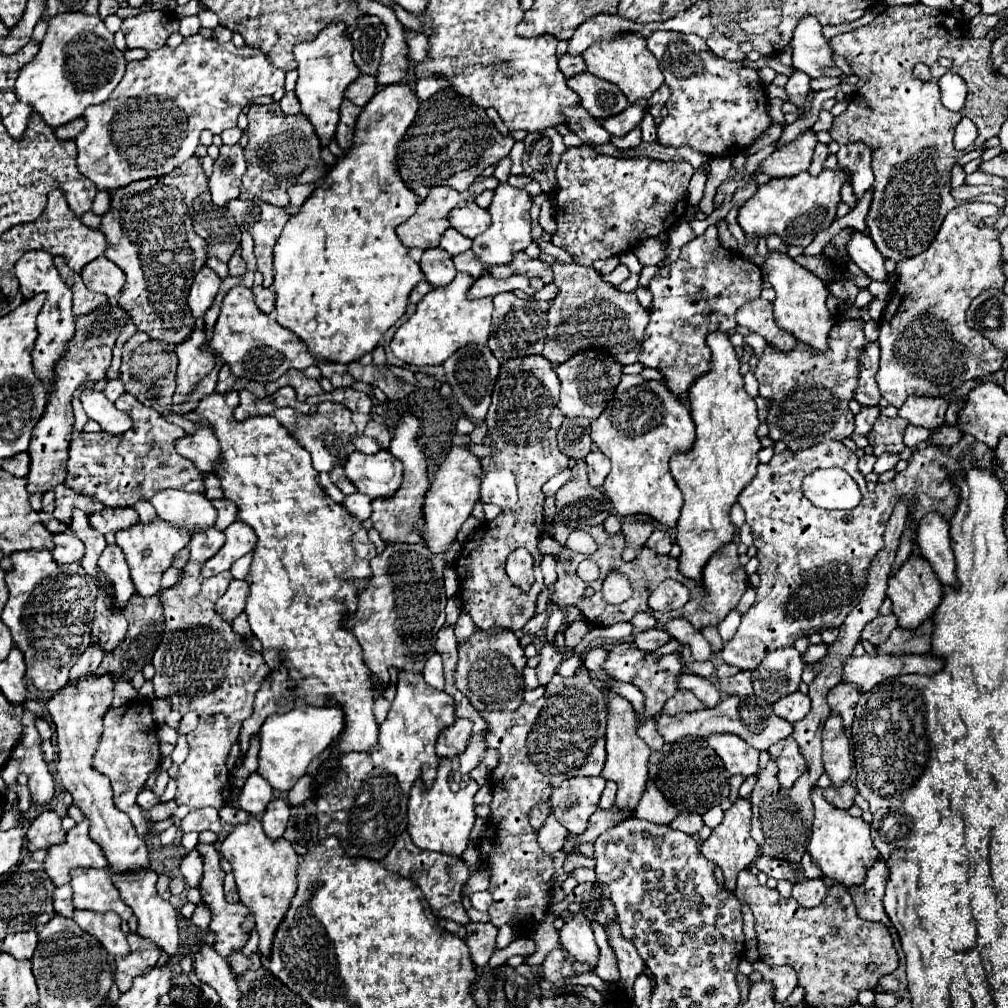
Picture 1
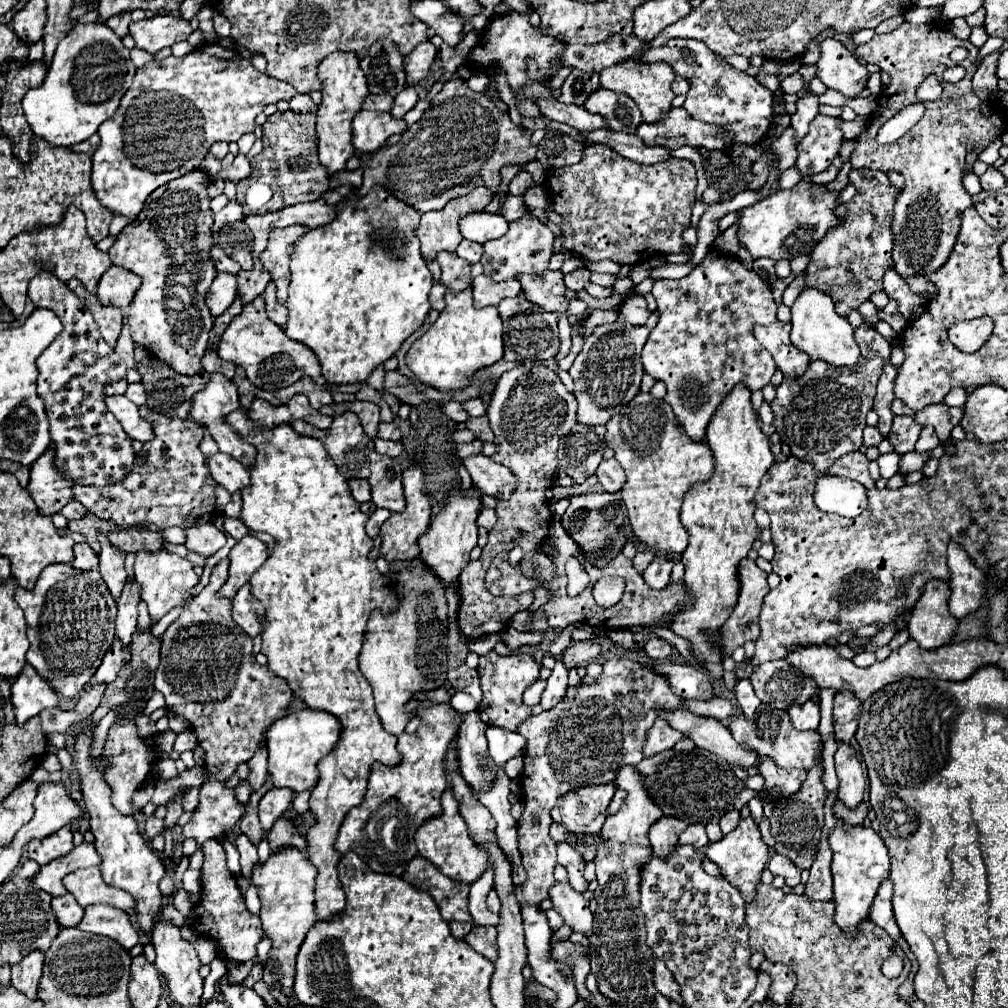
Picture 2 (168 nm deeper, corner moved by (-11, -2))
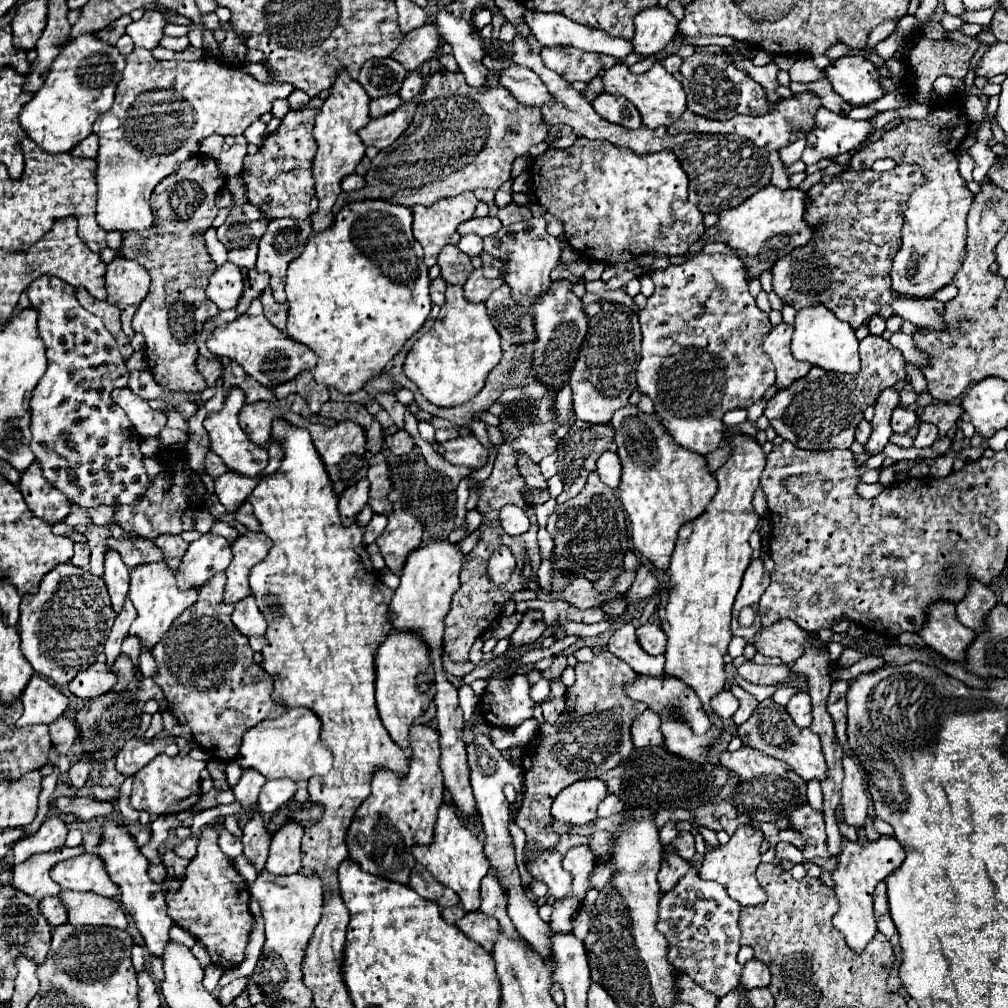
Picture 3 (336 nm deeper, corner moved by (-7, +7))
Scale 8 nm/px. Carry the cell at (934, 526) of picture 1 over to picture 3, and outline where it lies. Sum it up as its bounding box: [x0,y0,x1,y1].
[957,581,997,633]

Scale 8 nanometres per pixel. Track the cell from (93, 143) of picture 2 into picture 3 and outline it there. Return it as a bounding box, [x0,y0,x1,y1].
[71,133,99,159]

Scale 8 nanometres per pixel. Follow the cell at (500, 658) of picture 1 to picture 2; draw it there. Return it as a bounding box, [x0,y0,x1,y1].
[477,650,539,730]

